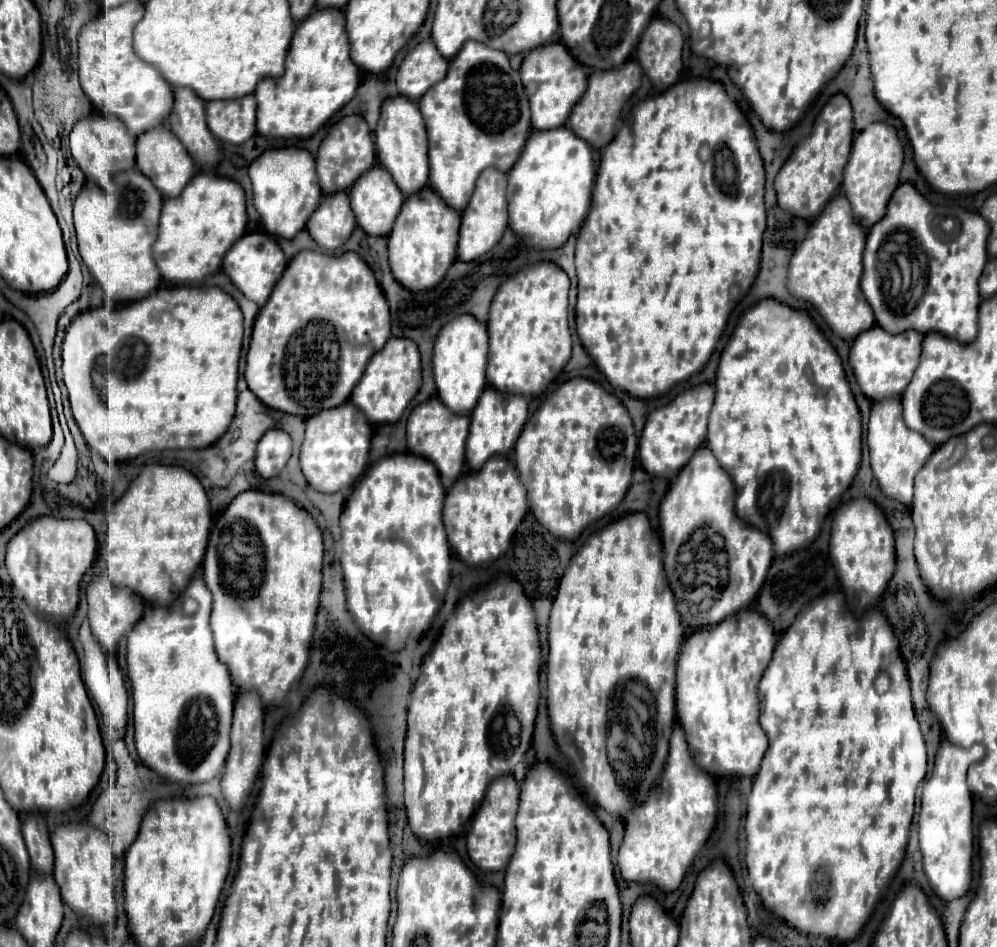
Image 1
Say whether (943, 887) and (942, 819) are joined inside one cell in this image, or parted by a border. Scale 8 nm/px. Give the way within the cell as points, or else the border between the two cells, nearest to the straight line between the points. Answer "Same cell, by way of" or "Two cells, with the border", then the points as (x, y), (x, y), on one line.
Same cell, by way of (950, 863), (944, 840)

